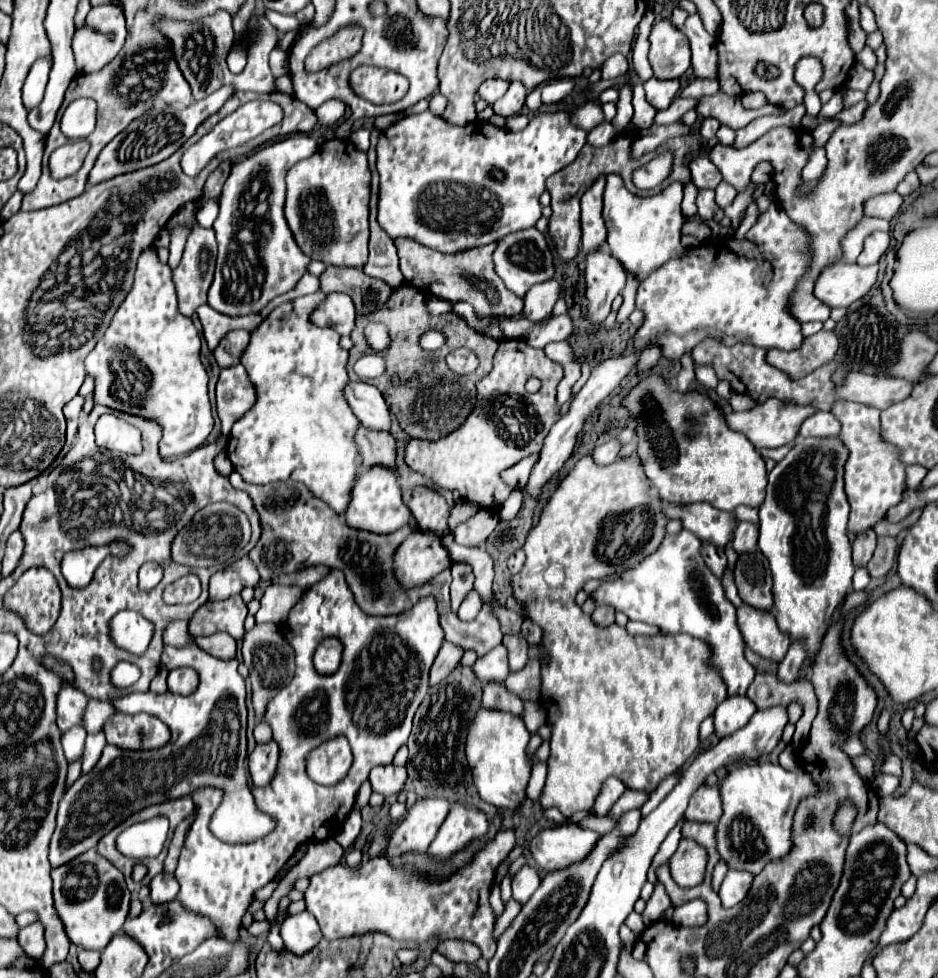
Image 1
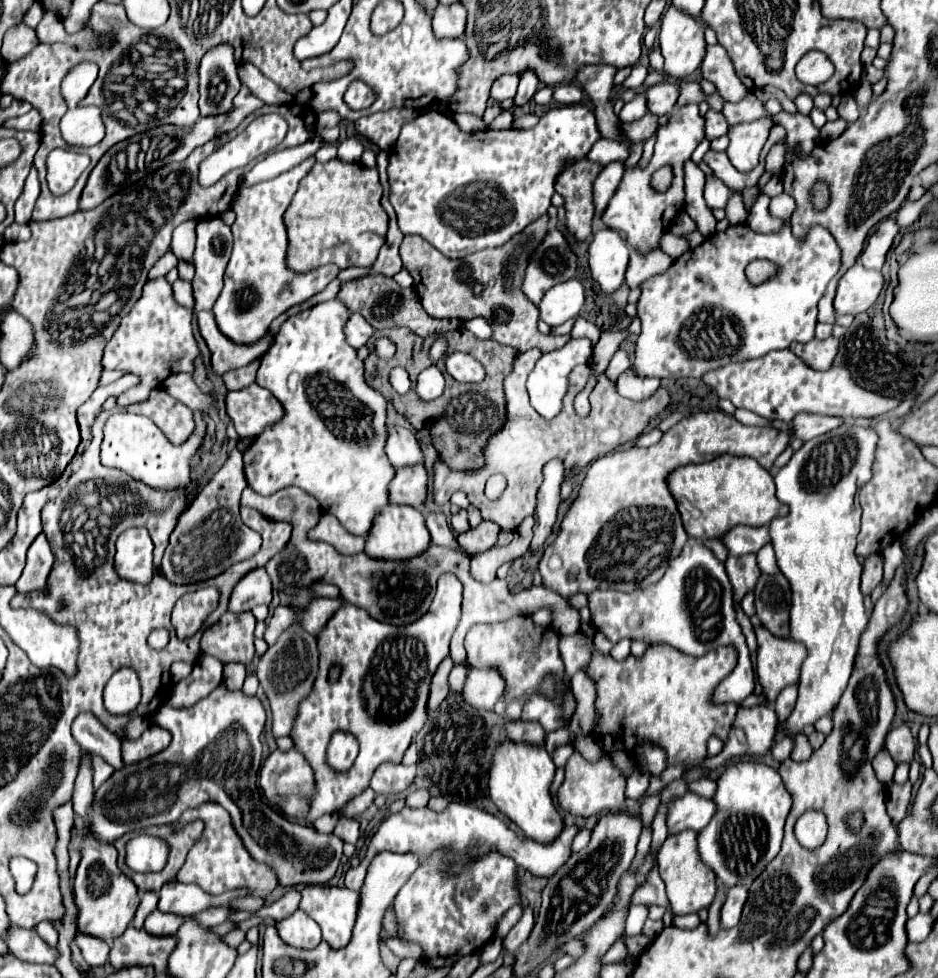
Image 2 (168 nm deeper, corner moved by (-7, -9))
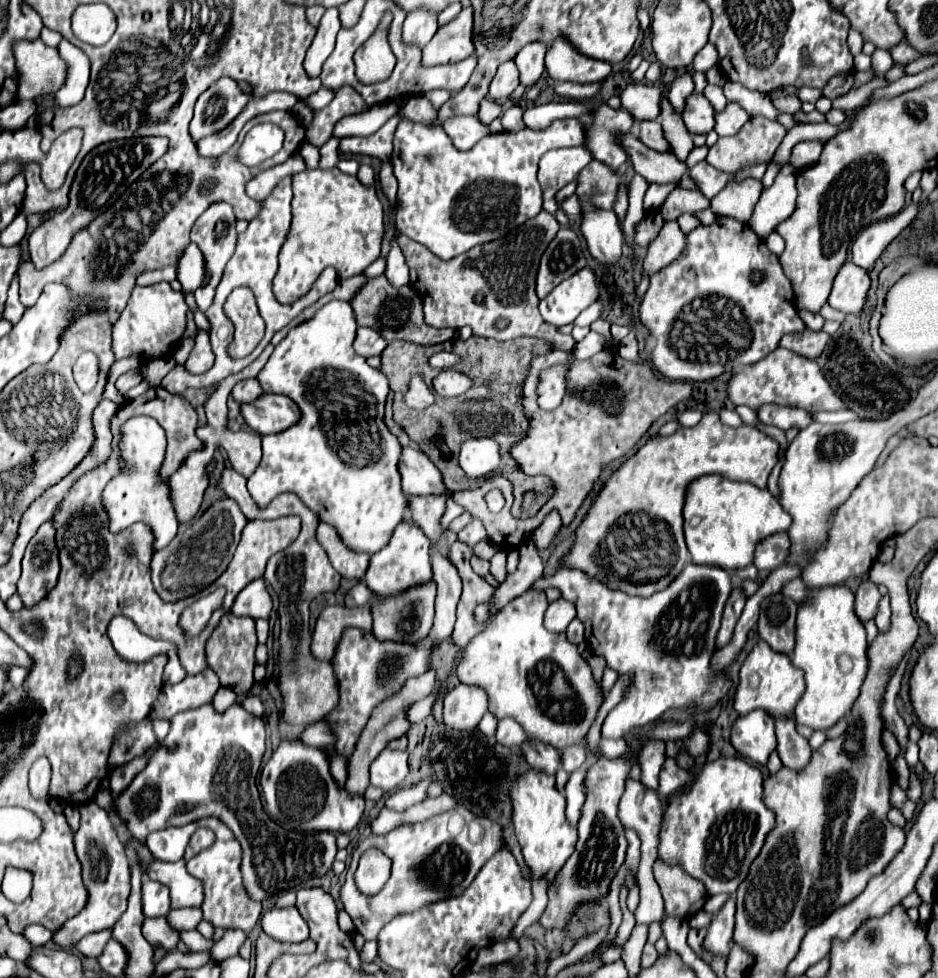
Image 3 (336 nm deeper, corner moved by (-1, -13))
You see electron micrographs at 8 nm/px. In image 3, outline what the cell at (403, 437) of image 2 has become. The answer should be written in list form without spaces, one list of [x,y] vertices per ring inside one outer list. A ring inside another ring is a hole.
[[[402,447],[398,471],[402,477],[402,491],[406,495],[444,495],[446,491],[438,467],[420,449]]]

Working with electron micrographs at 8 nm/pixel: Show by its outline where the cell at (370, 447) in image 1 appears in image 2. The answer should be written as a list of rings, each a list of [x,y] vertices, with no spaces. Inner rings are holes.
[[[422,465],[396,469],[396,477],[390,483],[390,503],[424,507],[428,495],[428,473]]]

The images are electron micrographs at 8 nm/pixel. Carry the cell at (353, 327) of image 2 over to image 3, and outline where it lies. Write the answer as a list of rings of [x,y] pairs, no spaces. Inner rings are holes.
[[[358,327],[356,339],[354,339],[354,349],[356,349],[358,355],[362,355],[362,357],[380,355],[384,347],[386,347],[386,341],[374,329]]]

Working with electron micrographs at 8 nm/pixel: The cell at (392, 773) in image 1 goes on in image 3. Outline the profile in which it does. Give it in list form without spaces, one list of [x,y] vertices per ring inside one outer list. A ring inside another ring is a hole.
[[[384,749],[370,765],[370,785],[386,793],[398,789],[408,775],[408,753]]]

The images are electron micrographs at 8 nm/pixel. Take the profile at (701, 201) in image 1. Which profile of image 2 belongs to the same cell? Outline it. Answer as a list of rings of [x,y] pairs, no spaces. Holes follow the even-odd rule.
[[[708,175],[706,185],[704,185],[704,199],[710,209],[724,207],[730,199],[730,189],[716,175]]]

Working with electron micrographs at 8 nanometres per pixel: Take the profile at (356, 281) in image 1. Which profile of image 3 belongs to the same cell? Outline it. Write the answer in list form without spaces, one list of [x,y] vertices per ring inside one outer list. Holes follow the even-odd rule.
[[[384,275],[368,279],[350,299],[350,305],[356,315],[356,323],[370,327],[378,331],[386,341],[392,339],[402,339],[402,341],[414,341],[420,345],[436,345],[444,343],[454,337],[454,329],[434,329],[426,325],[424,313],[422,313],[422,299],[420,295],[410,287],[392,287]]]

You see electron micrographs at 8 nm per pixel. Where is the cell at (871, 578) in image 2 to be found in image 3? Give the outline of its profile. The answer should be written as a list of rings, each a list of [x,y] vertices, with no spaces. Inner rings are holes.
[[[870,579],[862,581],[856,591],[856,615],[860,621],[872,619],[876,615],[878,599],[880,599],[880,593],[878,593],[876,583],[872,583]]]

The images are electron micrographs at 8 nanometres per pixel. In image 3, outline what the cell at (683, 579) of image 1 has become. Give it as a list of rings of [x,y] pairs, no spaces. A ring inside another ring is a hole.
[[[688,563],[682,573],[670,583],[670,587],[650,595],[650,597],[630,597],[622,591],[612,591],[600,581],[590,581],[582,571],[576,569],[558,569],[556,575],[544,579],[544,587],[558,587],[562,597],[576,605],[576,617],[586,627],[586,643],[594,655],[602,655],[608,667],[622,673],[634,673],[634,683],[628,689],[622,703],[618,703],[602,723],[602,737],[620,739],[632,727],[642,727],[650,721],[656,721],[666,711],[688,709],[692,707],[694,715],[710,713],[732,689],[730,669],[722,671],[722,677],[714,677],[710,665],[716,651],[716,635],[722,619],[724,603],[732,591],[730,573],[722,567],[702,567]]]

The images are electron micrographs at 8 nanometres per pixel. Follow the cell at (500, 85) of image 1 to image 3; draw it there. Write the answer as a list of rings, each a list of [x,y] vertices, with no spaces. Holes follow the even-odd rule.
[[[514,61],[502,63],[502,67],[498,67],[496,77],[490,83],[490,93],[488,99],[492,101],[500,101],[500,99],[508,99],[510,93],[518,87],[518,69],[514,65]]]

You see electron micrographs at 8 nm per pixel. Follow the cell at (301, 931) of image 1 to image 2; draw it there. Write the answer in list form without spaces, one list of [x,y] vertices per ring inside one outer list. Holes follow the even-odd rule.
[[[300,909],[294,911],[290,917],[278,921],[276,931],[282,941],[286,941],[288,945],[294,945],[294,947],[310,949],[322,941],[320,927],[308,915],[304,915],[304,911],[300,911]]]

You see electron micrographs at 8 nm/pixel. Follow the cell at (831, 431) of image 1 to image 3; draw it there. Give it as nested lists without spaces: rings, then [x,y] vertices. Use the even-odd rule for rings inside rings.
[[[762,407],[762,411],[758,411],[758,419],[764,425],[774,425],[784,431],[788,431],[788,429],[802,431],[814,423],[814,419],[808,411],[790,409],[790,407]]]

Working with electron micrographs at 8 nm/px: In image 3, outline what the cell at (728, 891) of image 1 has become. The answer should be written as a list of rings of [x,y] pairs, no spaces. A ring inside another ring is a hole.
[[[731,897],[722,905],[722,909],[714,915],[708,935],[704,939],[704,947],[718,955],[728,955],[732,945],[735,928],[736,901]]]

